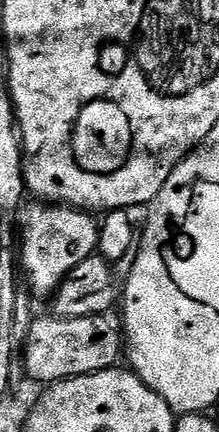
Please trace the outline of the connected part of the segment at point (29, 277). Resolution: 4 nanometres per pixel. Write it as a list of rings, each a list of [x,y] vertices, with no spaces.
[[[40,200],[33,203],[33,206],[25,205],[18,218],[18,262],[22,267],[27,289],[33,295],[52,296],[61,280],[75,266],[97,253],[100,231],[97,219],[92,219],[95,217],[91,213],[71,206],[45,204]]]

